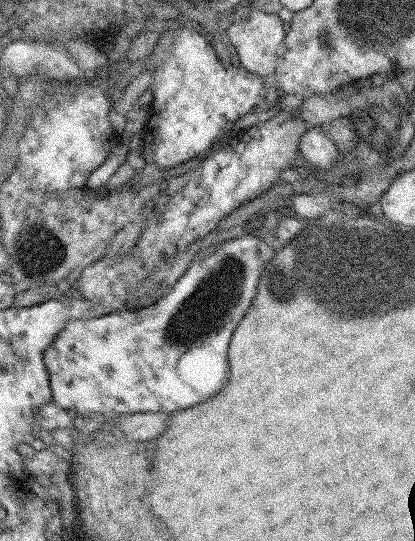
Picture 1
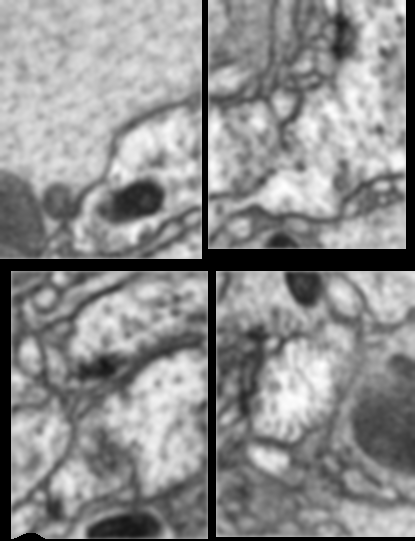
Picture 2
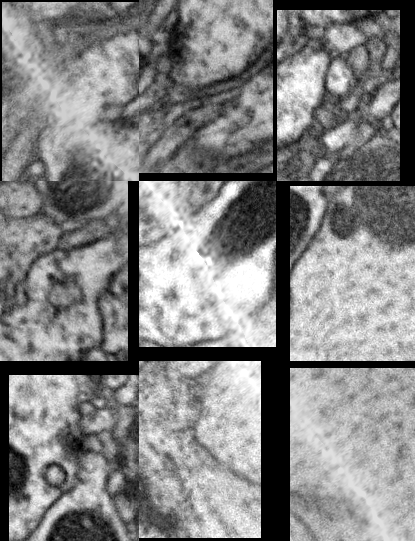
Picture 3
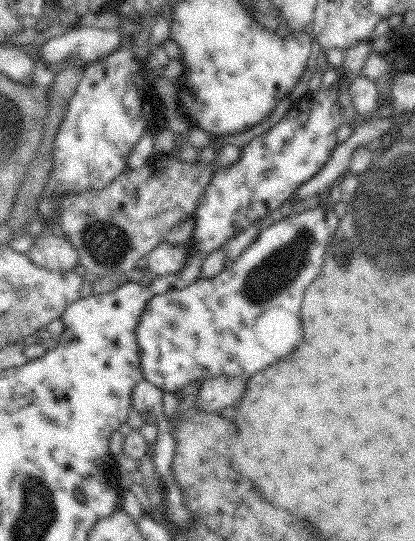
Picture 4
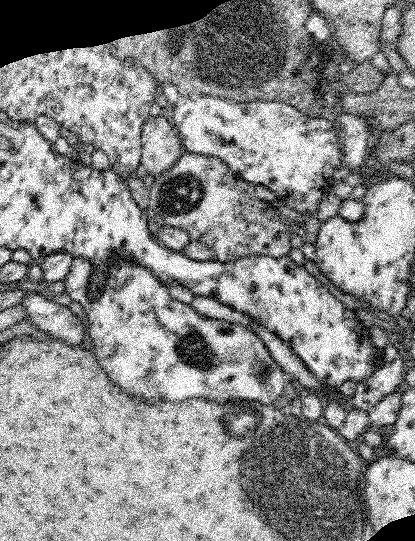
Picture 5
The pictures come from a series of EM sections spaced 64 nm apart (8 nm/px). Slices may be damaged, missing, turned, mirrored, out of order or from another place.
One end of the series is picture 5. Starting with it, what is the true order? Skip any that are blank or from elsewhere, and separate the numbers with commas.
5, 2, 4, 1, 3

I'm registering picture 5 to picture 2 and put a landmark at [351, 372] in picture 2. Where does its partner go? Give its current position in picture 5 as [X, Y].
[216, 99]

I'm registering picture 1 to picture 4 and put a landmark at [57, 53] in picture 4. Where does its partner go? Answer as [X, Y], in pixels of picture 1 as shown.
[22, 58]

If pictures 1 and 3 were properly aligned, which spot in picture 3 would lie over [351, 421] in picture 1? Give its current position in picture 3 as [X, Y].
[411, 335]

